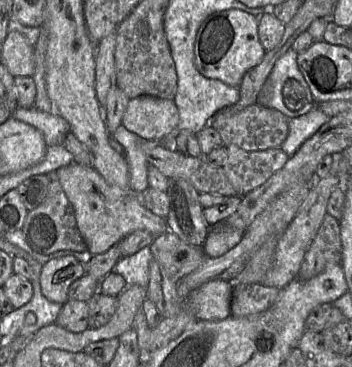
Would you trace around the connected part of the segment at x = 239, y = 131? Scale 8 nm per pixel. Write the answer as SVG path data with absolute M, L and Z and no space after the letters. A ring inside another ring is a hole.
M252 104L231 115L215 115L209 123L220 134L225 146L234 144L247 151L280 148L288 136L290 118L277 109Z

